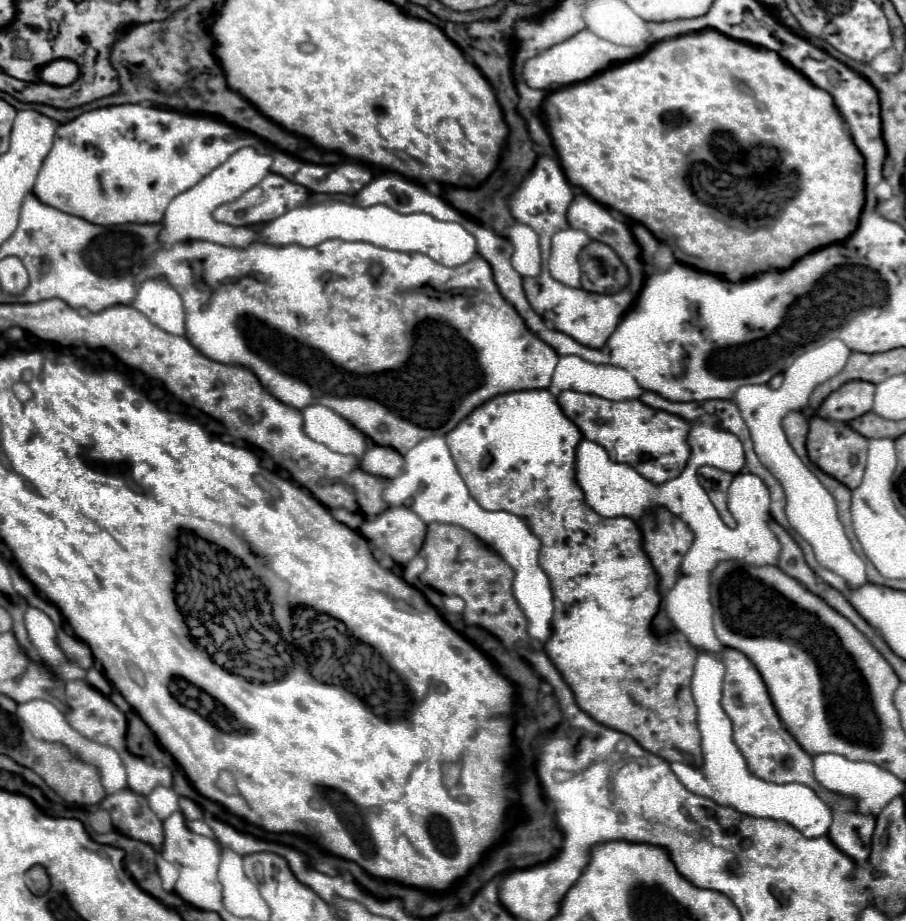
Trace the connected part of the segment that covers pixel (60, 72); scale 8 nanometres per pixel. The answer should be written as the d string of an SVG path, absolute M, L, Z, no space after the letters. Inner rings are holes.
M58 59L58 61L52 61L46 67L42 67L38 75L42 81L52 83L52 85L72 85L78 79L80 69L74 61Z

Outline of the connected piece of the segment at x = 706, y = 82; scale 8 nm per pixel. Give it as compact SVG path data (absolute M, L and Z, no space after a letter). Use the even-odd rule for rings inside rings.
M714 29L666 39L662 43L656 43L642 57L620 63L618 67L610 67L604 73L594 75L592 79L560 87L546 97L542 113L550 137L556 145L560 165L572 185L584 189L598 203L604 203L606 207L624 213L632 221L646 225L658 241L672 247L672 253L680 263L696 267L704 273L722 275L728 281L742 281L758 273L766 273L770 269L784 271L804 255L820 247L844 241L858 227L858 219L864 207L864 157L856 149L852 135L842 121L842 115L836 111L832 95L812 85L804 75L792 69L774 51L734 41Z

